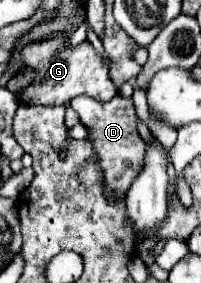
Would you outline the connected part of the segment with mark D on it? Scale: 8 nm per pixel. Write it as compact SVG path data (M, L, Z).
M79 95L70 101L70 105L79 114L81 122L89 128L89 140L93 142L97 156L101 160L103 176L107 182L107 190L115 190L117 194L125 194L137 176L137 172L143 166L143 152L145 142L137 132L135 126L135 106L133 100L125 100L121 96L113 98L107 104L101 104L97 100L87 96Z

